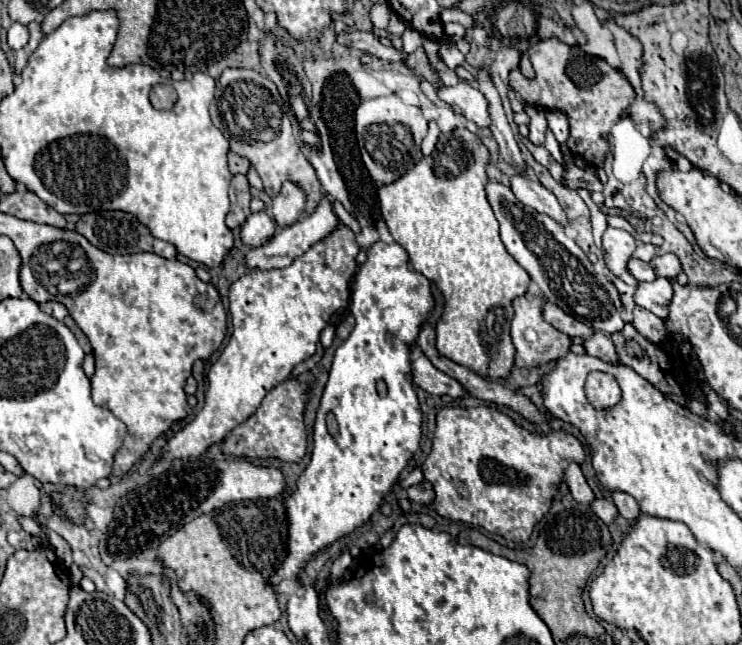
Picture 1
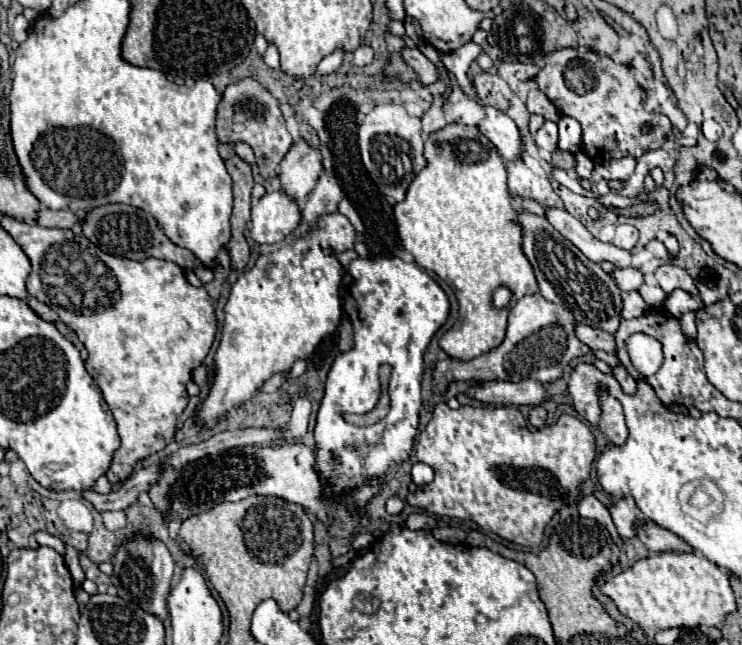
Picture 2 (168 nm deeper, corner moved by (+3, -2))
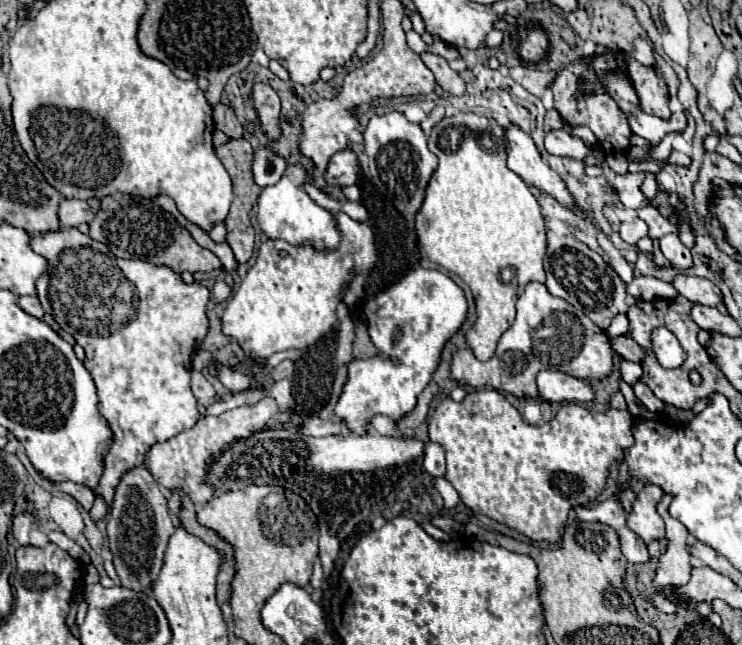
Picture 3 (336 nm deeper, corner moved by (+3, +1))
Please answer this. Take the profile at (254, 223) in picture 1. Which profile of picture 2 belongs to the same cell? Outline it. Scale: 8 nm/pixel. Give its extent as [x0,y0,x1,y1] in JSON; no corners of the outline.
[252,191,302,243]

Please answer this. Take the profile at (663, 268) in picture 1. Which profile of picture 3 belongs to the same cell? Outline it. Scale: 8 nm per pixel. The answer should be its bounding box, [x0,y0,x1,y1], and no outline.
[672,274,722,308]

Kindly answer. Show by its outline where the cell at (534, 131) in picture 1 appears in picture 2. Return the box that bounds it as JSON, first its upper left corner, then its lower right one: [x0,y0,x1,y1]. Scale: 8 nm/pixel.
[534,121,558,151]

